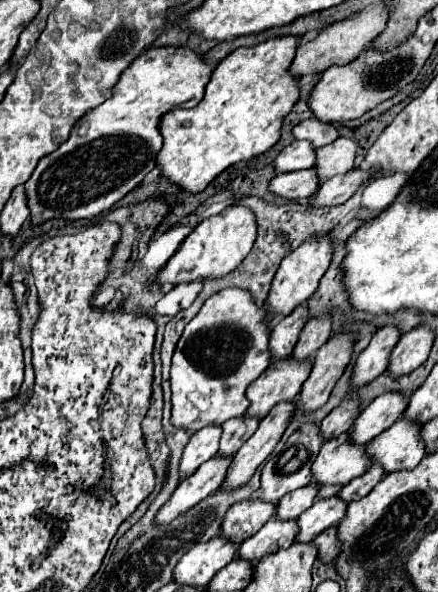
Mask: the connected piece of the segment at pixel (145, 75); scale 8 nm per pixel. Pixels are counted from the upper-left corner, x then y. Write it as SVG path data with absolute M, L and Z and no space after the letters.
M152 47L138 55L120 75L118 83L114 85L114 95L106 99L106 103L90 109L90 113L82 115L82 119L74 123L68 141L38 161L32 177L24 183L30 221L34 225L42 225L50 219L92 219L116 205L154 169L156 153L162 149L162 135L158 131L160 117L190 99L194 107L202 99L210 75L212 67L186 47Z

